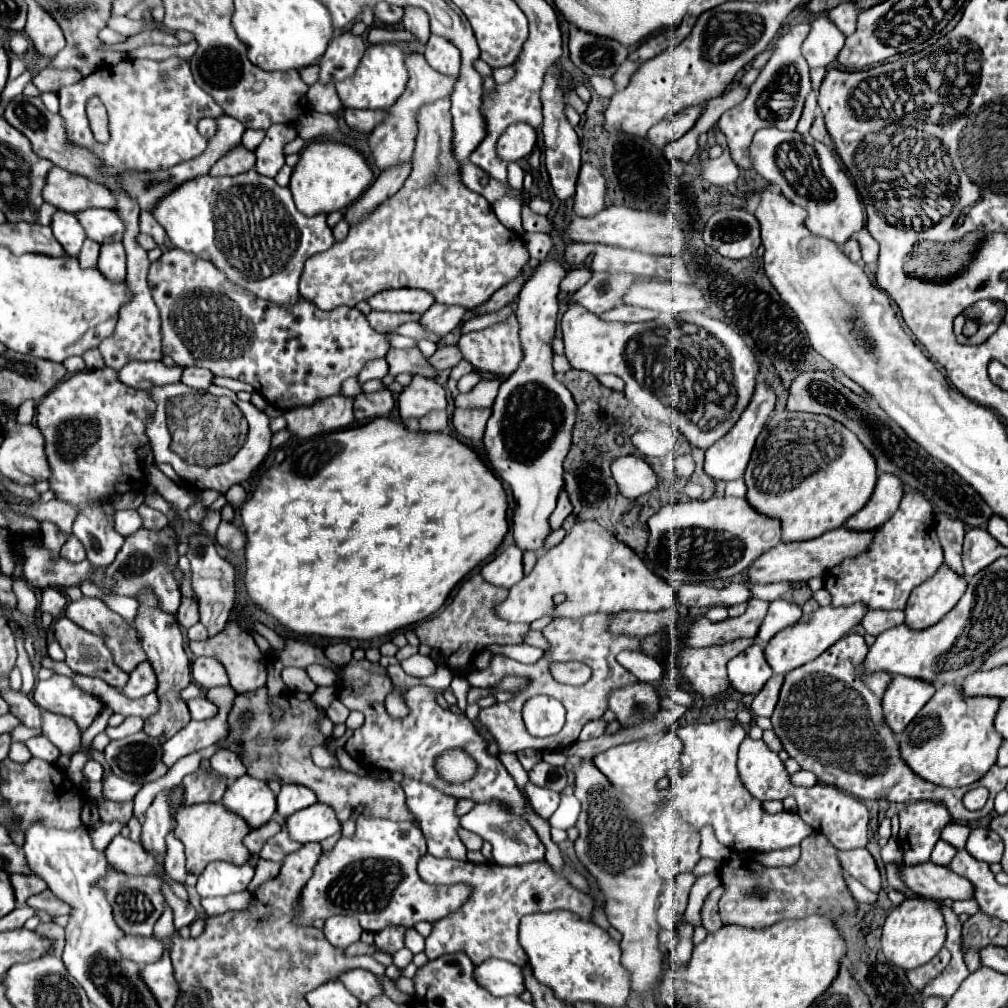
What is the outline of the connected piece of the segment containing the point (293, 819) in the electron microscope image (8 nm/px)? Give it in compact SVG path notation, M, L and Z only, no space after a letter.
M316 802L310 808L302 808L288 816L286 828L294 840L306 844L322 842L324 838L340 832L340 822L330 806Z

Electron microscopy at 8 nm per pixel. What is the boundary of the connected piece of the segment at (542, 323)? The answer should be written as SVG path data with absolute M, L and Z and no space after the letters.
M560 258L544 260L518 294L516 318L520 324L520 342L524 358L520 366L502 382L500 394L492 406L492 416L484 432L486 456L498 478L510 484L516 498L512 532L516 546L526 552L544 548L550 536L548 518L556 508L556 498L564 486L564 458L572 444L572 426L576 404L570 390L554 378L552 340L558 320L558 284L566 276Z

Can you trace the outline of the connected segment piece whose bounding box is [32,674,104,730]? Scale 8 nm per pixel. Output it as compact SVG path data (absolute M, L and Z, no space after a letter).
M58 674L38 682L32 698L38 706L72 718L82 730L86 730L104 710L104 704L96 696L80 690L72 678Z

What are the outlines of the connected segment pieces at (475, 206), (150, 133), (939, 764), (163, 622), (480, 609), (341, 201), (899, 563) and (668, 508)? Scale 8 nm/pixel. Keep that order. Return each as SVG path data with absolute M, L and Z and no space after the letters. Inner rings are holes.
M450 98L424 104L418 110L418 136L412 154L412 170L406 182L394 196L384 200L364 224L352 226L346 240L308 258L300 278L300 294L304 298L314 302L320 310L334 310L340 306L352 308L360 300L368 300L382 290L406 286L432 292L440 304L478 308L488 302L498 288L506 286L528 270L530 256L524 242L498 222L486 198L462 184L460 166L452 160L452 156L448 156L448 140L452 140Z
M126 58L116 66L106 64L80 82L64 86L58 92L58 98L66 140L90 150L104 164L100 172L112 178L118 178L124 172L156 172L196 158L208 142L196 130L198 120L224 114L222 108L196 86L188 62L178 58L168 58L164 62ZM90 96L98 96L108 110L110 140L106 144L96 142L90 132L84 108Z
M940 686L924 710L920 710L918 718L914 718L914 722L910 722L910 726L906 726L906 730L898 736L900 758L914 774L936 786L958 788L980 780L994 766L1002 744L1002 736L994 730L994 714L998 712L998 706L1000 698L958 698L958 686Z
M146 592L144 596L138 598L140 602L140 614L134 620L134 624L138 626L140 634L142 634L142 644L144 650L148 654L148 662L152 664L156 676L158 676L158 700L160 700L160 708L156 714L152 714L150 718L144 720L144 732L158 738L160 742L166 742L172 734L176 734L178 730L182 730L188 722L190 722L190 712L186 702L180 698L180 692L190 684L190 662L188 656L184 652L184 634L176 622L174 616L164 614L164 610L158 608L154 594Z
M472 574L472 578L464 580L458 594L454 596L454 600L444 608L444 612L440 612L438 616L434 616L432 620L424 620L420 624L416 624L414 634L418 636L418 640L430 648L438 648L440 656L444 658L446 666L452 672L458 672L460 676L464 676L464 670L468 668L468 660L466 660L466 650L470 652L470 660L484 648L492 646L492 644L520 644L526 636L526 632L530 630L530 624L514 624L514 622L506 622L502 618L498 618L494 614L494 606L498 606L500 602L504 602L504 598L508 596L506 588L496 588L490 586L480 574Z
M310 142L302 150L300 160L292 170L288 188L302 214L330 214L334 210L344 210L356 202L372 184L372 178L374 176L370 164L354 148L336 142Z
M910 490L904 492L896 514L876 530L868 550L854 558L846 558L828 572L826 590L832 594L834 606L862 602L872 610L902 610L918 582L928 580L942 562L942 546L934 530L932 504L922 494Z
M728 496L666 504L648 518L648 532L648 566L674 586L732 578L744 572L760 554L774 548L782 536L778 520L764 518L744 498Z

